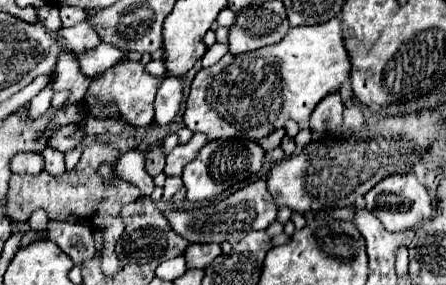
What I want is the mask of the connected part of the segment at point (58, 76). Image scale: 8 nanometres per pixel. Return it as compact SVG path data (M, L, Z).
M59 55L57 57L57 69L51 77L51 83L53 83L53 91L69 89L71 91L69 103L75 103L75 101L83 101L93 79L85 77L79 71L79 65L71 55Z

